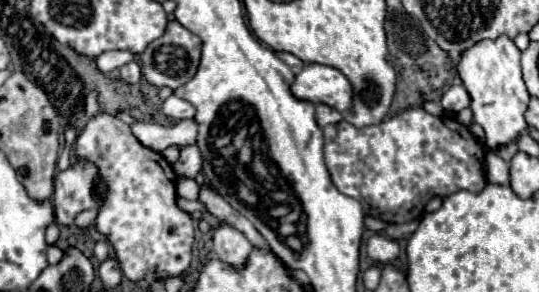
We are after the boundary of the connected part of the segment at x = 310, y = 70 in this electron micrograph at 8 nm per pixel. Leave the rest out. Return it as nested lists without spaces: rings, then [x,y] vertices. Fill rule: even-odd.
[[[309,63],[295,75],[291,93],[297,99],[323,103],[337,111],[347,111],[351,107],[351,83],[335,67]]]

